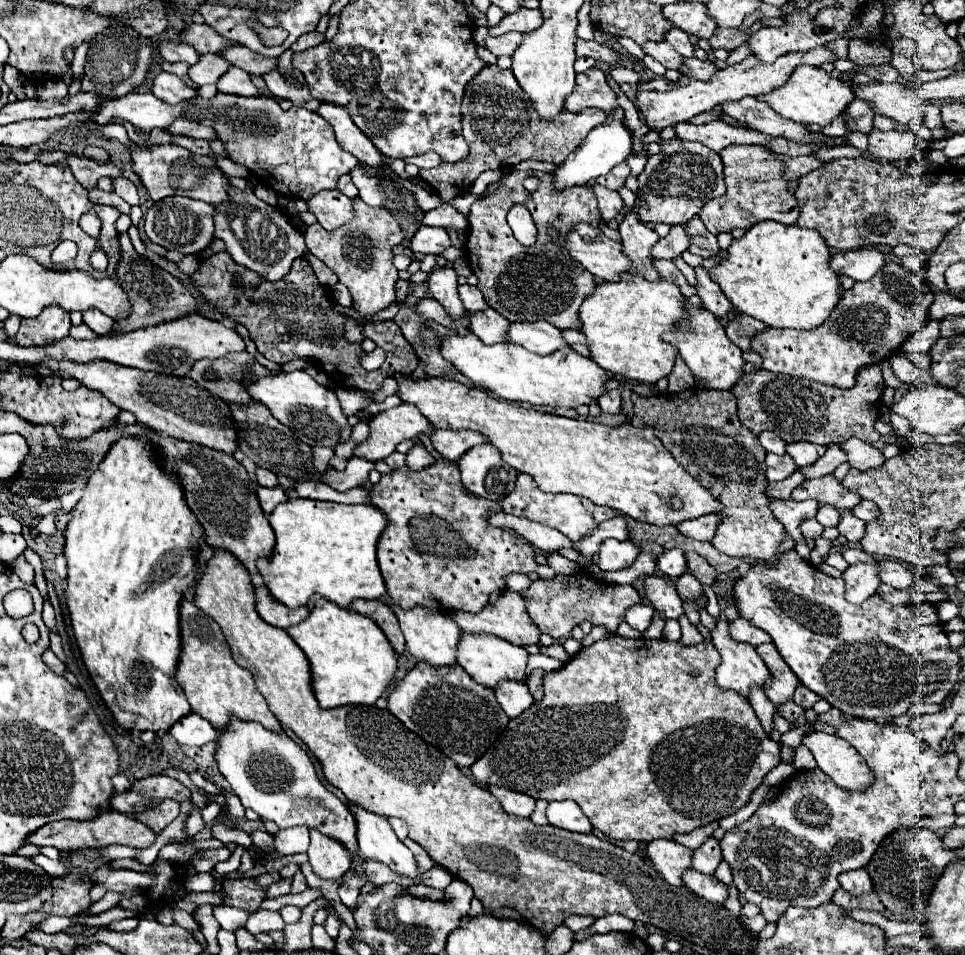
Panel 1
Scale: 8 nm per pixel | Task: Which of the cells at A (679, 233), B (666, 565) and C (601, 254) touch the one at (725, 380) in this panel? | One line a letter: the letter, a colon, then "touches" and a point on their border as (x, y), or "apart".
A: apart
B: apart
C: apart

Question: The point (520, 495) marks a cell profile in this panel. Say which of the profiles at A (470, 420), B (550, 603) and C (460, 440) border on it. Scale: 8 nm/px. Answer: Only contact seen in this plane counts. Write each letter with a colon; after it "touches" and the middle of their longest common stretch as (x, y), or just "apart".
A: touches (568, 493)
B: apart
C: apart

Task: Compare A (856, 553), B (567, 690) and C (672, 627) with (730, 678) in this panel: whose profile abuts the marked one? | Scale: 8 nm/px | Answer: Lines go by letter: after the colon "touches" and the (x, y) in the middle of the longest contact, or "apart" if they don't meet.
A: apart
B: touches (714, 675)
C: apart

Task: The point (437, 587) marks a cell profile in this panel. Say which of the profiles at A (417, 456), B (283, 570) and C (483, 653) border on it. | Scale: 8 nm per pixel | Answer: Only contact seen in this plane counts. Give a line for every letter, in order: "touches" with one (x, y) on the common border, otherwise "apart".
A: touches (422, 468)
B: touches (377, 545)
C: apart

